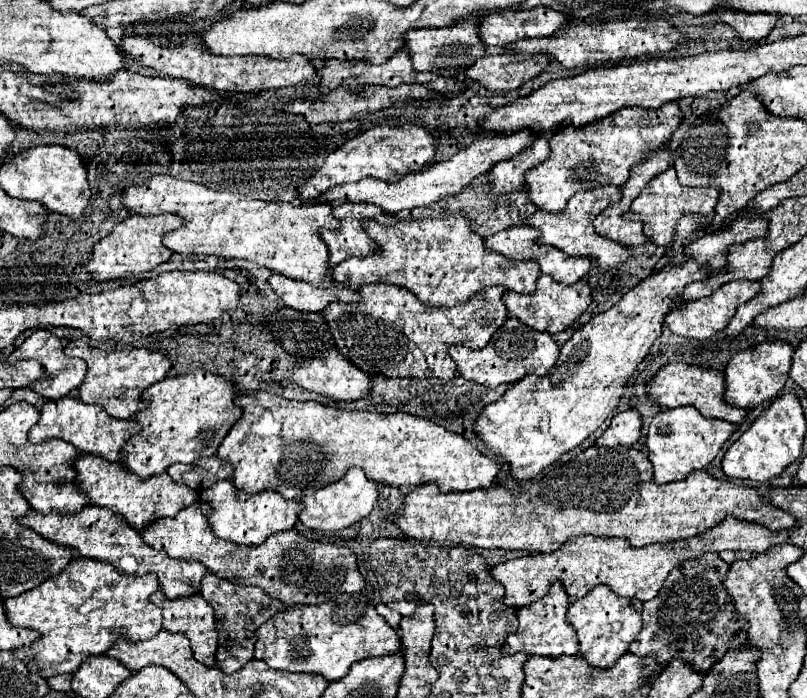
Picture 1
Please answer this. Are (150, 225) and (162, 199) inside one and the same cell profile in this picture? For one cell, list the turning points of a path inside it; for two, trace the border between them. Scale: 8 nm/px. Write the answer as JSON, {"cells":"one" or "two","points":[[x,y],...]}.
{"cells":"two","points":[[130,214],[149,216],[172,213],[179,216],[183,220],[182,227],[166,232],[162,236],[162,242],[173,253]]}

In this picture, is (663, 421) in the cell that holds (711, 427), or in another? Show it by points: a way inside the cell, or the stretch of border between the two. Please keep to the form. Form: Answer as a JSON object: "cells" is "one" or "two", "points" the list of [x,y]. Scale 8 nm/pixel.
{"cells":"one","points":[[687,419]]}

